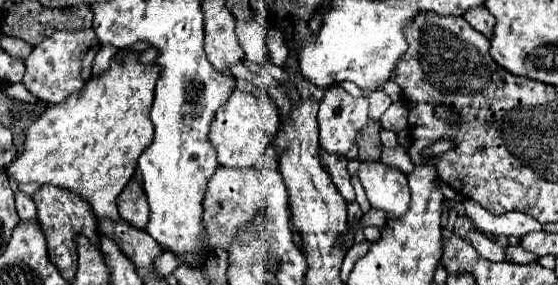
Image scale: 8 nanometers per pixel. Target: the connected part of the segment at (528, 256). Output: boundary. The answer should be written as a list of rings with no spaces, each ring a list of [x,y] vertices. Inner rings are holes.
[[[509,245],[509,247],[505,249],[505,259],[507,259],[507,261],[513,261],[513,263],[529,263],[531,259],[537,259],[537,257],[535,257],[533,253],[521,249],[519,245]]]

